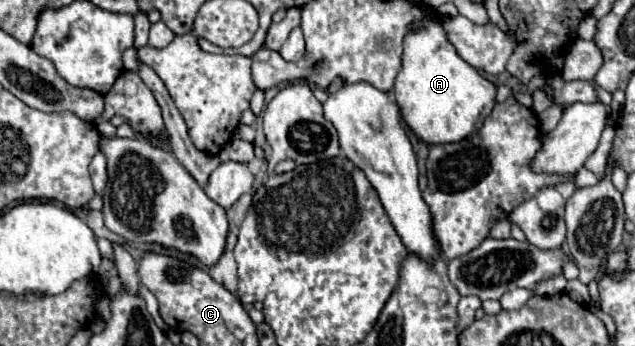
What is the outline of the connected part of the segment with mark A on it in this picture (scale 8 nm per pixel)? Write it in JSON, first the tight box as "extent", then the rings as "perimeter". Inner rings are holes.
{"extent":[394,17,496,145],"perimeter":[[[426,17],[416,25],[420,31],[406,35],[404,41],[402,69],[394,85],[396,103],[406,125],[426,145],[462,141],[478,131],[482,111],[488,111],[494,105],[496,87],[456,53],[448,43],[440,21]]]}

